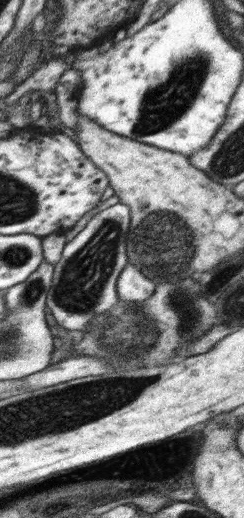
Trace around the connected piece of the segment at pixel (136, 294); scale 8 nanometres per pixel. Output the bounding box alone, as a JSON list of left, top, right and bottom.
[117,263,154,302]

